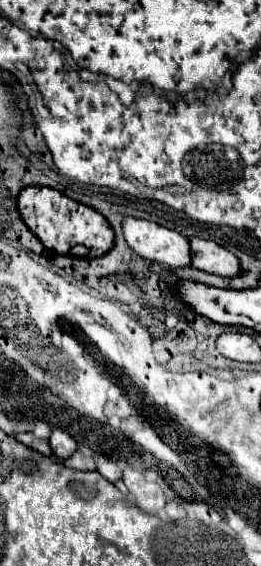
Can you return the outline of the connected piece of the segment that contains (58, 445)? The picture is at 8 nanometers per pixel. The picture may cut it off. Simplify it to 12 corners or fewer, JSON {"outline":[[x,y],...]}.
{"outline":[[55,429],[49,445],[61,461],[77,451],[77,441],[69,433]]}

